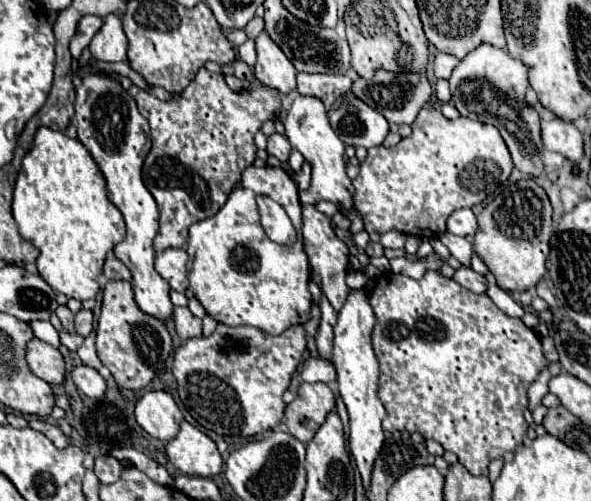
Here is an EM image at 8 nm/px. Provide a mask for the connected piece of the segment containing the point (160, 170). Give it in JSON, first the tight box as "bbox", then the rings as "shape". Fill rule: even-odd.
{"bbox":[129,67,283,251],"shape":[[[205,67],[171,101],[161,101],[137,85],[131,85],[129,93],[151,125],[153,147],[143,163],[143,183],[159,207],[155,251],[183,247],[189,225],[213,217],[225,205],[229,193],[241,185],[241,173],[255,161],[255,133],[265,121],[275,121],[283,109],[281,93],[267,85],[235,93],[221,73],[211,73]]]}

